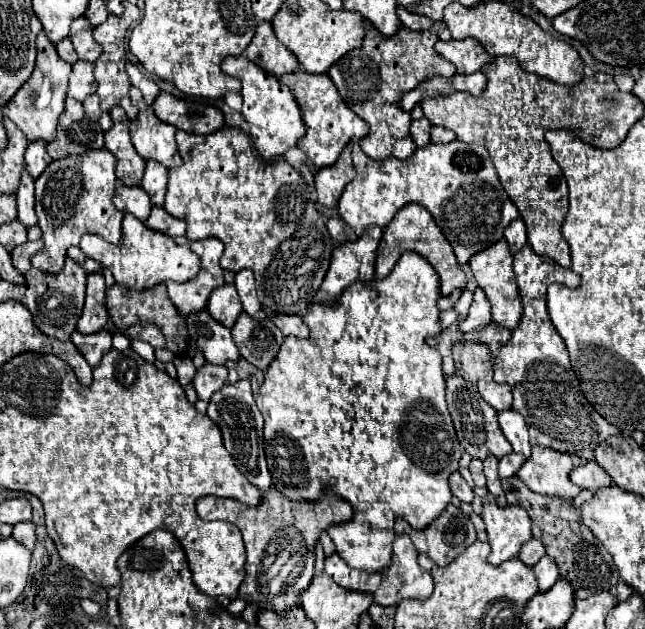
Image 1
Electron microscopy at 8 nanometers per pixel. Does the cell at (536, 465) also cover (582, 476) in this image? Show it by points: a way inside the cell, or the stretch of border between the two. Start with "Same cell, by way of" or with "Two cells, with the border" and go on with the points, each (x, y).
Two cells, with the border (582, 489), (571, 482), (569, 474), (575, 468), (582, 466), (584, 464), (584, 461)

